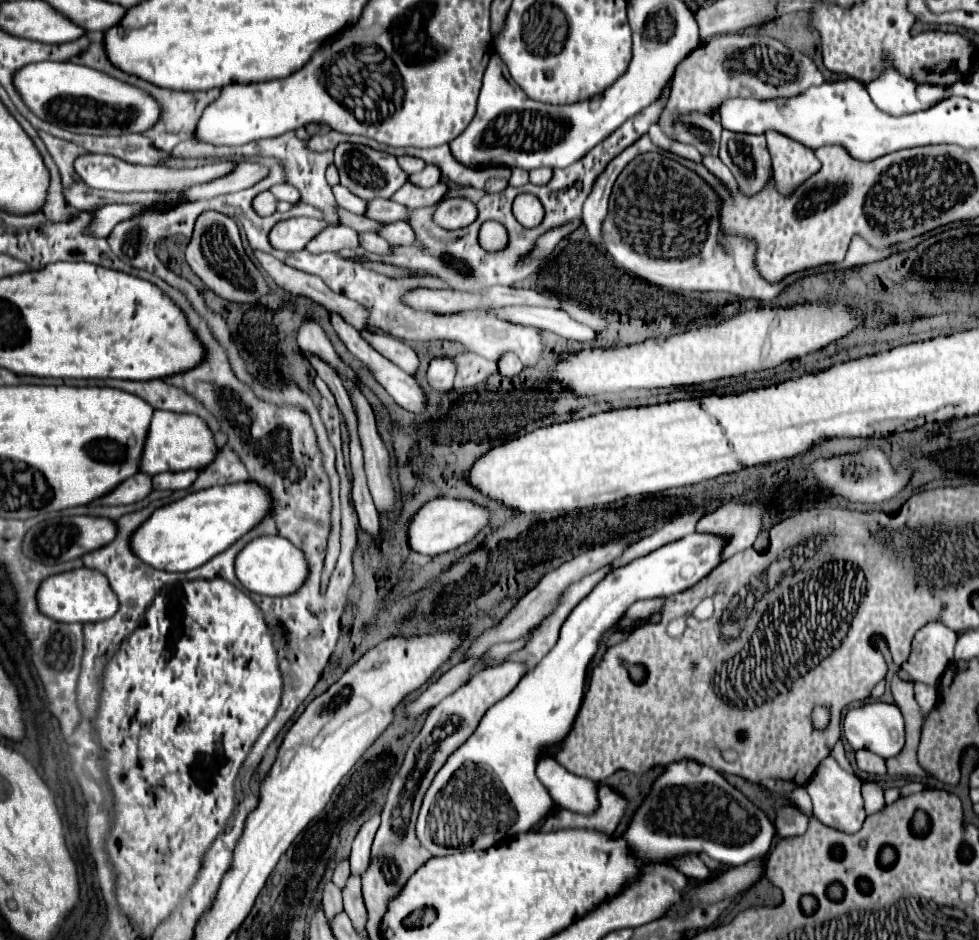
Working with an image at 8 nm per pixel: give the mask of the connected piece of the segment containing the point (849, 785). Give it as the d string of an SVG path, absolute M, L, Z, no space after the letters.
M828 756L820 762L820 766L816 768L812 780L806 784L806 790L812 798L812 804L814 804L814 816L826 824L826 826L832 826L840 832L846 832L846 834L854 834L862 828L864 820L866 820L866 812L864 812L864 800L862 800L862 794L860 794L860 778L856 774L850 774L846 770L842 770L838 766L838 762Z

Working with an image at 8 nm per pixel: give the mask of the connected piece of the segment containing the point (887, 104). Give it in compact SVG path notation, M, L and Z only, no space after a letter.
M886 66L878 78L866 84L872 102L890 116L902 116L930 108L930 104L924 104L918 98L916 88L916 82L908 80L892 66Z

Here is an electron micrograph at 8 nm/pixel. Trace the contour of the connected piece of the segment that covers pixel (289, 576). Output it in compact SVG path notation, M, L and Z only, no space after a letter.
M260 536L252 540L236 558L236 576L240 584L248 592L262 596L290 596L302 588L308 574L310 566L304 552L282 536Z

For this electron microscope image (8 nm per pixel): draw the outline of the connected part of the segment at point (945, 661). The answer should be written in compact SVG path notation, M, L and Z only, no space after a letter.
M936 622L924 626L916 634L912 642L912 654L902 668L914 678L914 682L936 686L938 678L952 660L956 638L958 634L944 624Z

